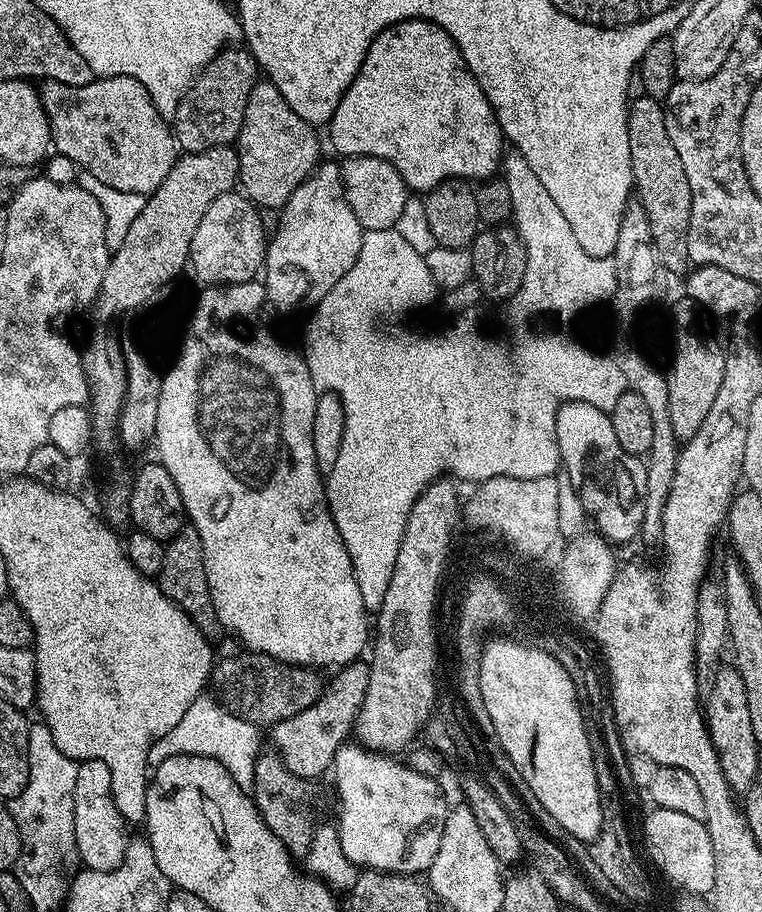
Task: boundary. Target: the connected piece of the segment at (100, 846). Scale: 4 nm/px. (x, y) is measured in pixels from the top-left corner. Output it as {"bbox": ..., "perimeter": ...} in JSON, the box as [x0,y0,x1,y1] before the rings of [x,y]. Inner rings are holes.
{"bbox":[73,760,130,870],"perimeter":[[[86,760],[79,765],[73,800],[74,838],[76,856],[81,860],[79,863],[94,870],[114,870],[126,854],[130,836],[129,833],[124,833],[124,819],[122,814],[118,814],[118,806],[114,804],[110,770],[106,762]]]}

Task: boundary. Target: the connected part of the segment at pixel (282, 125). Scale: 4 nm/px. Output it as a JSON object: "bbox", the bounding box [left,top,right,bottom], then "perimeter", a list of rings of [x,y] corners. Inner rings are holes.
{"bbox":[234,82,321,210],"perimeter":[[[257,82],[254,90],[250,90],[250,102],[246,106],[246,114],[242,118],[240,135],[234,141],[234,147],[240,159],[240,175],[238,177],[239,187],[243,195],[247,196],[257,208],[267,210],[279,210],[284,203],[302,186],[307,176],[312,175],[317,164],[321,163],[320,140],[316,137],[317,129],[308,124],[294,110],[290,110],[290,102],[282,98],[278,86],[271,82]]]}

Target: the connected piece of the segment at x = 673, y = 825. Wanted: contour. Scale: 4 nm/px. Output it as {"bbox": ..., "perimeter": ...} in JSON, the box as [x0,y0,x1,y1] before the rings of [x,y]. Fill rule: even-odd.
{"bbox":[643,807,714,895],"perimeter":[[[653,807],[651,813],[643,817],[643,841],[654,860],[654,864],[664,870],[669,880],[688,890],[691,895],[709,895],[714,886],[714,848],[710,842],[707,825],[703,821],[687,817],[686,814],[676,810],[666,810],[665,808]]]}

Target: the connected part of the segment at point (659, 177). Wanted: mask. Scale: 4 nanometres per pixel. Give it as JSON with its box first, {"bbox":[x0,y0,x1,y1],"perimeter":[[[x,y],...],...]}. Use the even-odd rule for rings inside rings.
{"bbox":[628,95,690,266],"perimeter":[[[637,95],[628,105],[628,133],[630,134],[630,162],[634,177],[634,192],[640,205],[650,218],[650,234],[660,248],[665,266],[685,263],[688,260],[686,234],[690,226],[690,182],[686,182],[686,170],[670,134],[666,134],[664,106],[653,96]]]}

